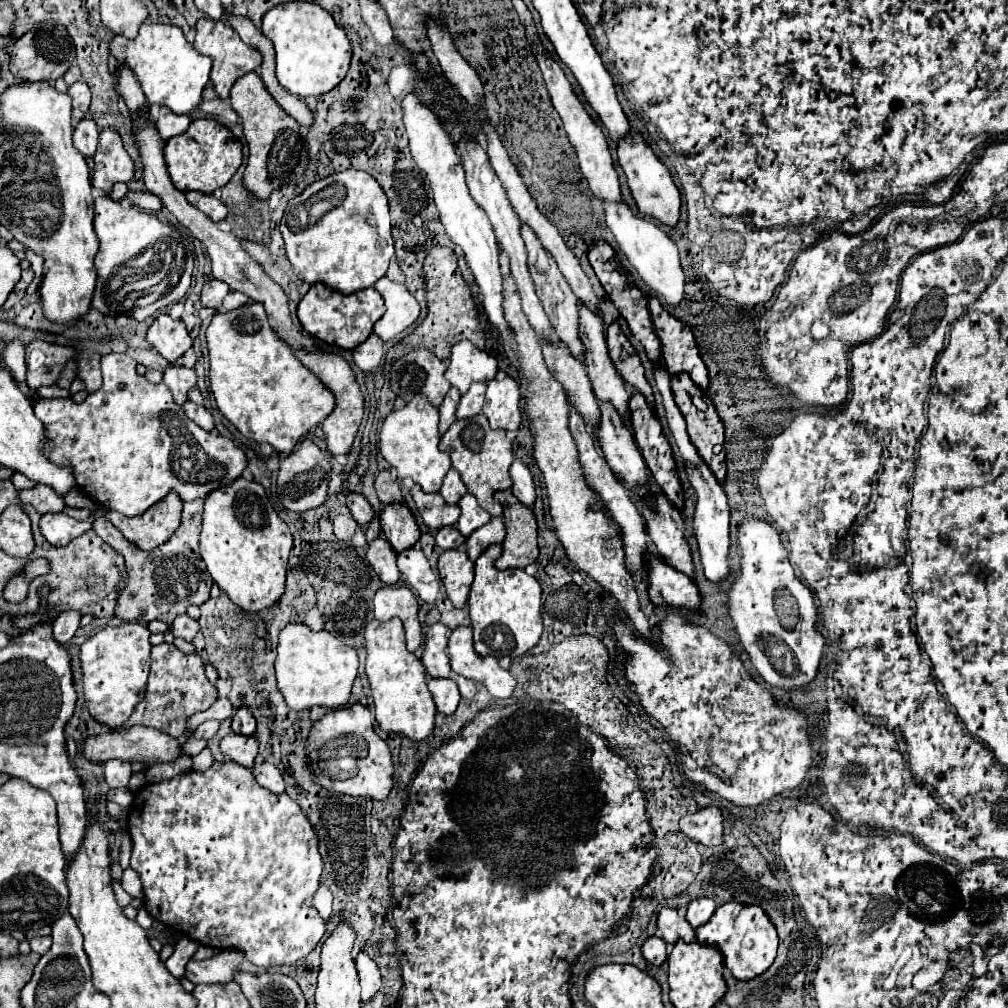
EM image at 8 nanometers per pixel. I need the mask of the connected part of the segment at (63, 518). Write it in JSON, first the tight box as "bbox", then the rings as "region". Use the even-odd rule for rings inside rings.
{"bbox":[40,511,102,545],"region":[[[100,511],[96,515],[92,515],[86,521],[76,521],[66,513],[44,513],[40,517],[40,531],[46,537],[48,543],[52,545],[68,545],[74,537],[78,537],[80,533],[88,531],[92,527],[94,517],[102,515]]]}

